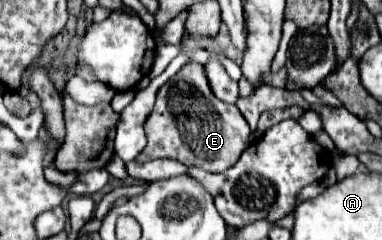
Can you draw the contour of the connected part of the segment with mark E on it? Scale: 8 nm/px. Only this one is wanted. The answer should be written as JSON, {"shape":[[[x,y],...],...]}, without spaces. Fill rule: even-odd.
{"shape":[[[187,63],[181,71],[165,83],[159,93],[153,111],[145,121],[147,147],[137,161],[149,159],[175,159],[183,165],[195,165],[209,173],[221,173],[229,169],[251,143],[251,129],[241,111],[231,103],[221,103],[209,87],[205,69],[199,63]],[[169,89],[169,111],[167,111]]]}

